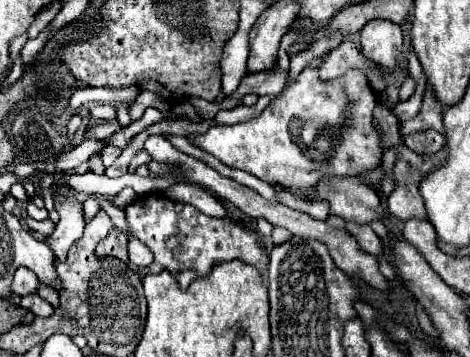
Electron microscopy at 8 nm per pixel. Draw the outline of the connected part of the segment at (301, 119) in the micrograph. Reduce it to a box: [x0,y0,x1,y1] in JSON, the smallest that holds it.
[189,68,383,198]

